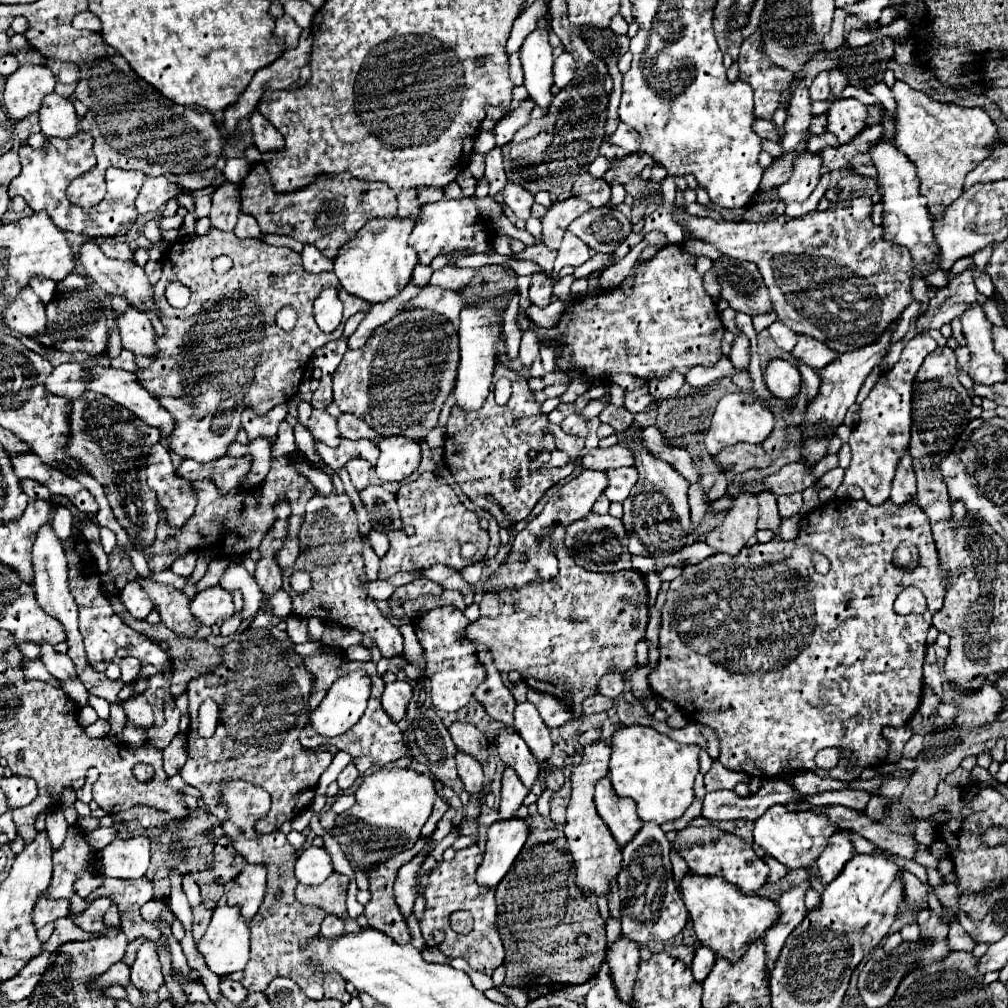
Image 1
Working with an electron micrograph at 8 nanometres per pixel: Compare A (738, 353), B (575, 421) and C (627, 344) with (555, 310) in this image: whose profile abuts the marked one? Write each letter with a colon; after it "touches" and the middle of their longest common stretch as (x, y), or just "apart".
A: apart
B: apart
C: touches (544, 326)

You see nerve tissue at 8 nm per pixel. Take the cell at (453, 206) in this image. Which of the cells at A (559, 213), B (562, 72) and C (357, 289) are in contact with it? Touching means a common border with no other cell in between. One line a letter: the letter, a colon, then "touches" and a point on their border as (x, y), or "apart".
A: apart
B: apart
C: touches (410, 242)

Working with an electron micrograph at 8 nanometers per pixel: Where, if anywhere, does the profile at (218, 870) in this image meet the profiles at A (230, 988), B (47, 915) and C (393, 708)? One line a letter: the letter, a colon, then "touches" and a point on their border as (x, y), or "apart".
A: apart
B: apart
C: apart

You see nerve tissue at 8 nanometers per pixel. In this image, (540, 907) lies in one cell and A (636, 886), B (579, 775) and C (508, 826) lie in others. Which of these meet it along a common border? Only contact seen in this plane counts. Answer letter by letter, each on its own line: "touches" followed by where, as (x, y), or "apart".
A: apart
B: touches (574, 870)
C: touches (511, 865)

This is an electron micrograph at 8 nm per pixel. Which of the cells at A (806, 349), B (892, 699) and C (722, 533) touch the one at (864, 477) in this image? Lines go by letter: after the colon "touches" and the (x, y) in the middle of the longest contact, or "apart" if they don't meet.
A: apart
B: touches (875, 504)
C: apart

